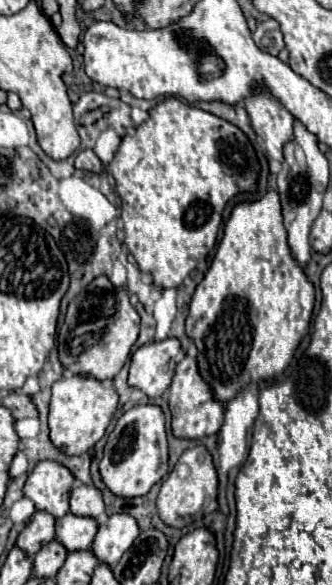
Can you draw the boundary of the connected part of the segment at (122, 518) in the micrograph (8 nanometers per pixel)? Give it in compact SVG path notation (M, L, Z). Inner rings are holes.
M127 513L111 515L105 523L99 525L91 545L91 553L101 563L113 567L121 559L121 555L129 549L129 545L135 541L137 535L139 525L131 515Z

